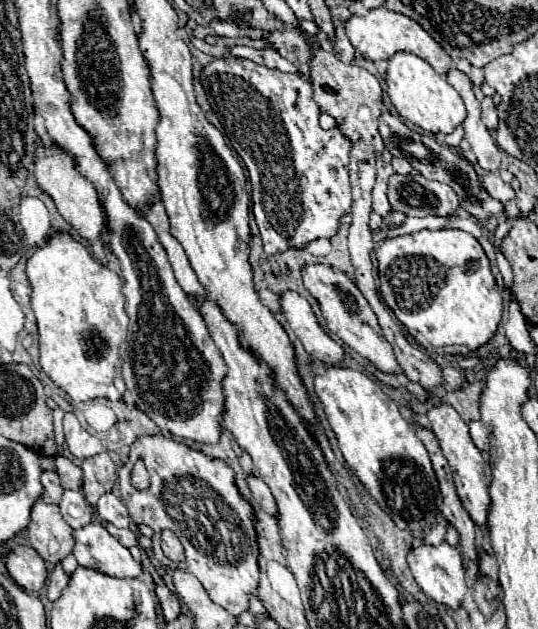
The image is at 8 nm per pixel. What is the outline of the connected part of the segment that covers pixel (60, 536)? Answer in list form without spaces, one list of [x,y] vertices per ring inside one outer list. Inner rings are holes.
[[[37,501],[31,509],[31,523],[27,527],[29,545],[41,555],[43,561],[59,563],[63,561],[75,547],[73,529],[61,517],[57,505],[49,505],[45,501]]]

